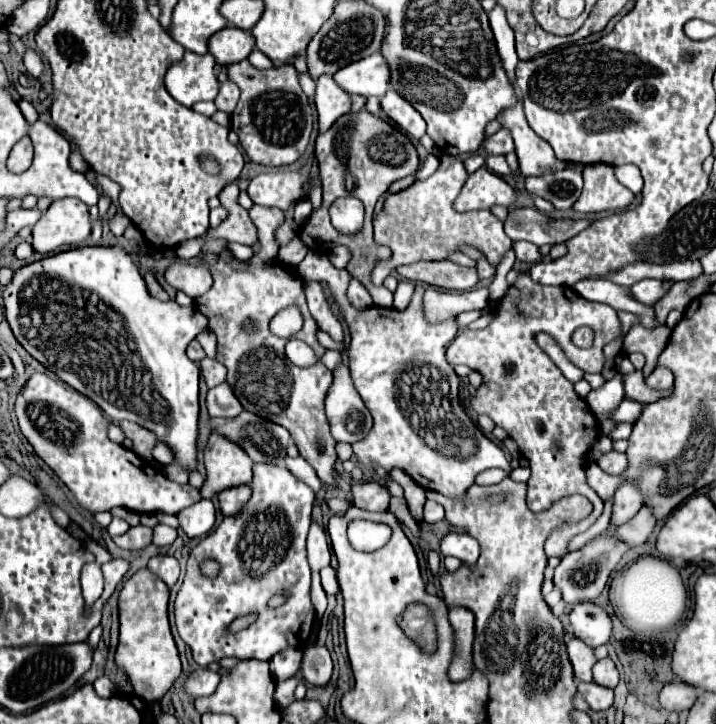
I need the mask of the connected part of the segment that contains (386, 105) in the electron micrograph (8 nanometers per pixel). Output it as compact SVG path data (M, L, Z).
M389 89L383 97L381 97L381 109L385 111L385 115L397 123L397 127L413 137L413 139L421 139L425 135L425 121L423 117L403 99L399 97L393 89Z

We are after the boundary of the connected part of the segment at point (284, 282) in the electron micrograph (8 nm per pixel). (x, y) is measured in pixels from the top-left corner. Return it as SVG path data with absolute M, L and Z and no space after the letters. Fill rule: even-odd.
M253 205L249 209L251 221L259 229L259 245L261 249L253 255L249 269L235 271L229 267L229 253L221 253L213 265L207 265L213 273L213 287L195 299L197 309L209 319L209 329L217 335L217 355L215 359L227 367L227 383L231 385L235 397L241 401L241 405L259 415L265 417L281 427L285 427L297 449L299 455L315 469L317 477L325 485L335 485L335 445L337 441L329 433L329 423L325 417L323 401L325 393L331 385L331 371L319 361L313 367L301 369L295 367L285 357L285 343L287 339L281 339L271 333L269 321L285 307L297 305L303 315L303 329L295 333L295 339L305 341L319 357L325 353L325 347L319 345L315 331L317 323L313 321L301 279L283 265L267 265L267 259L273 259L277 255L277 243L275 243L275 229L285 219L281 209L269 209L261 205ZM251 317L257 321L259 329L255 333L245 333L241 329L241 323Z

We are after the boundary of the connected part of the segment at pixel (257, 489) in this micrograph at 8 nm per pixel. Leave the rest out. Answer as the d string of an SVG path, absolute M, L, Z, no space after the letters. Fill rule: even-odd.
M253 465L253 481L251 481L251 499L247 505L233 517L225 517L221 525L209 533L189 555L185 581L175 599L175 621L181 639L191 647L193 659L207 667L213 661L221 661L223 657L241 657L241 659L259 659L269 661L275 653L287 647L303 649L309 643L311 625L315 621L315 609L309 597L311 589L311 569L305 553L305 539L311 525L311 509L315 503L315 493L309 485L299 481L287 467L283 465ZM205 559L215 559L221 565L219 577L209 579L201 575L199 563ZM283 595L285 603L271 609L267 603L271 597ZM255 613L257 619L247 629L231 635L227 627L231 621L243 615Z

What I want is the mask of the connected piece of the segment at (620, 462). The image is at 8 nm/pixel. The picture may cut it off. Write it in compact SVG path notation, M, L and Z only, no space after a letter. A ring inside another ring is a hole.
M609 451L609 453L601 455L595 463L597 463L603 471L607 471L607 473L611 473L611 475L619 475L619 473L623 473L623 469L627 467L627 457L625 457L625 453Z

